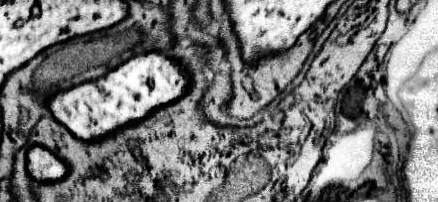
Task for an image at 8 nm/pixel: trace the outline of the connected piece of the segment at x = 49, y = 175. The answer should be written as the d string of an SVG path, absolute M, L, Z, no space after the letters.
M33 145L27 151L27 170L38 182L60 180L68 173L68 167L62 160L38 145Z

